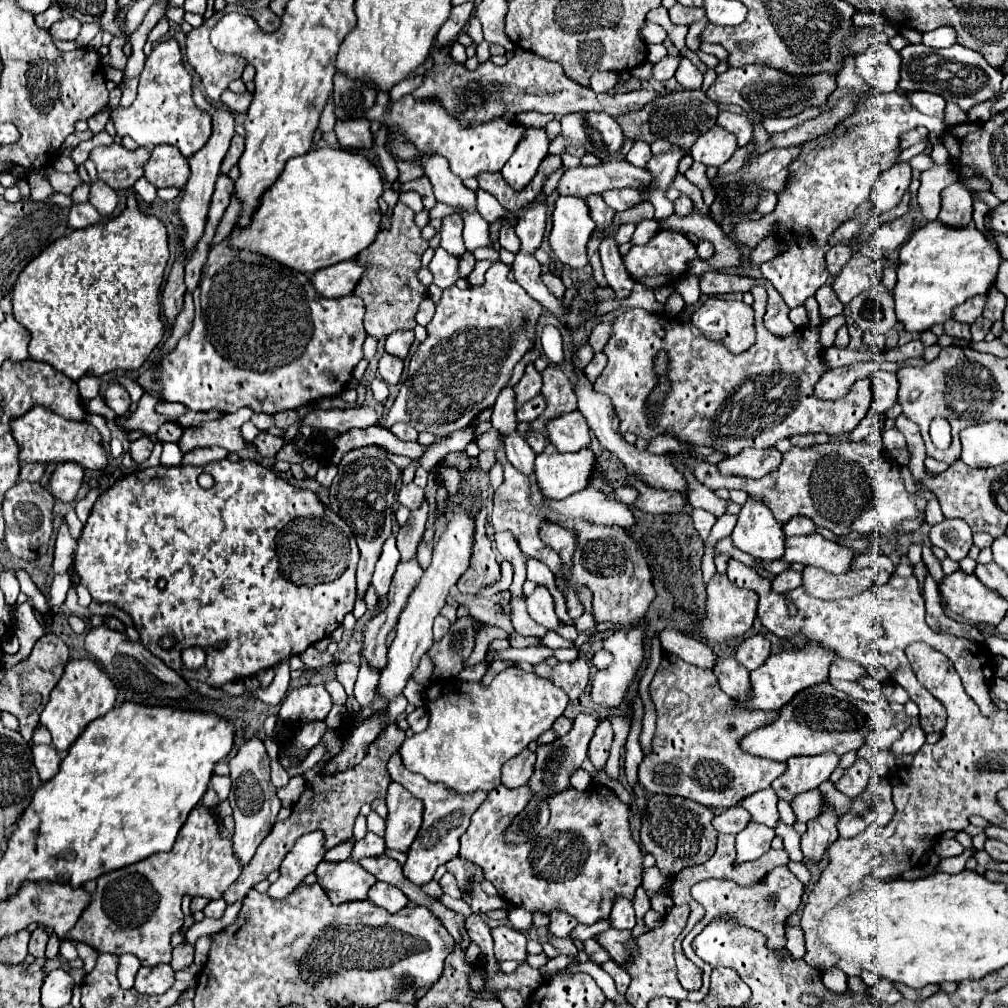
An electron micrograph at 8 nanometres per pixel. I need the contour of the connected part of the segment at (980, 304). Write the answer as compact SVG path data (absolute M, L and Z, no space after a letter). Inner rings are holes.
M981 294L981 296L975 296L969 302L961 304L957 308L957 312L953 314L953 318L959 320L959 322L969 322L969 324L975 322L975 318L979 318L983 308L985 308L985 298L987 298L987 294Z

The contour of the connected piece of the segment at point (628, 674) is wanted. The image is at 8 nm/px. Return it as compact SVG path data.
M617 630L613 636L605 638L605 648L615 656L607 672L597 672L591 680L593 702L615 708L623 702L629 682L633 680L641 658L643 658L643 630Z

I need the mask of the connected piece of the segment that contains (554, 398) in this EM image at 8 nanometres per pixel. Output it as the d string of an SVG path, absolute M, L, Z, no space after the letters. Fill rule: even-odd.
M547 366L543 372L543 390L541 394L547 398L547 410L541 418L531 422L531 430L537 430L545 434L545 420L571 412L577 408L577 396L573 392L573 386L569 378L563 374L557 366Z

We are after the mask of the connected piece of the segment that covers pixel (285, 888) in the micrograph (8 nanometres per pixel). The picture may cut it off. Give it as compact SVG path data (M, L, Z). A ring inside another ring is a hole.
M321 830L301 836L295 842L293 850L281 862L281 868L279 868L281 878L271 884L269 896L285 898L297 884L303 882L303 878L307 874L311 874L317 868L317 864L325 856L325 852L327 852L325 850L325 834Z

